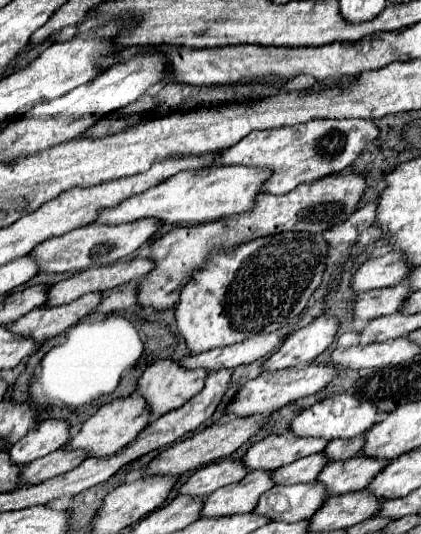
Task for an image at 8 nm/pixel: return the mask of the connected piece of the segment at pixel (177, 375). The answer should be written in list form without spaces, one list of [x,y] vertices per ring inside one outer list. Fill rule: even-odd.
[[[171,358],[155,360],[145,368],[135,394],[145,396],[153,410],[153,420],[167,414],[173,408],[181,408],[189,402],[205,384],[207,372],[203,368],[187,370]]]

